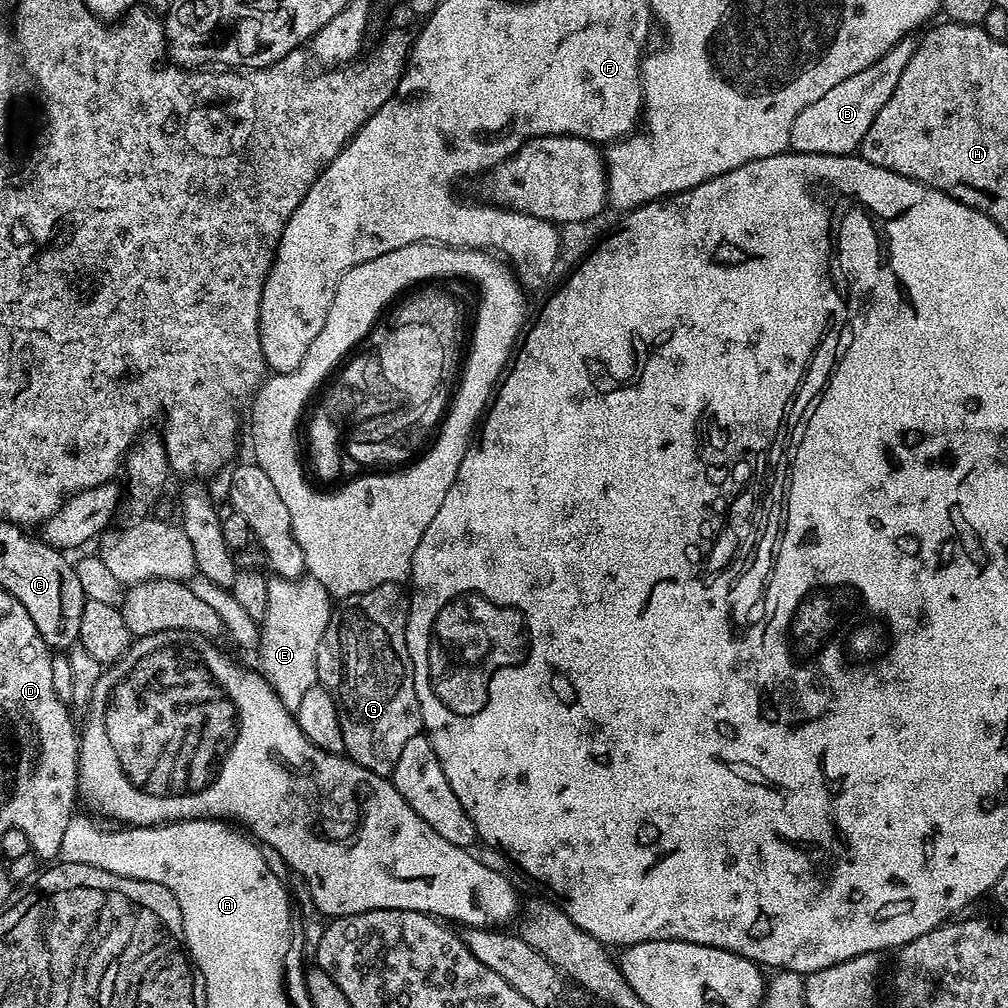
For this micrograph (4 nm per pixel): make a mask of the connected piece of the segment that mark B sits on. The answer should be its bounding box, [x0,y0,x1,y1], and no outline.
[789,35,917,155]

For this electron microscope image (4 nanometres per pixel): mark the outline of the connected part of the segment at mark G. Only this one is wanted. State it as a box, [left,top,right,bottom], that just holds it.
[316,584,424,777]

